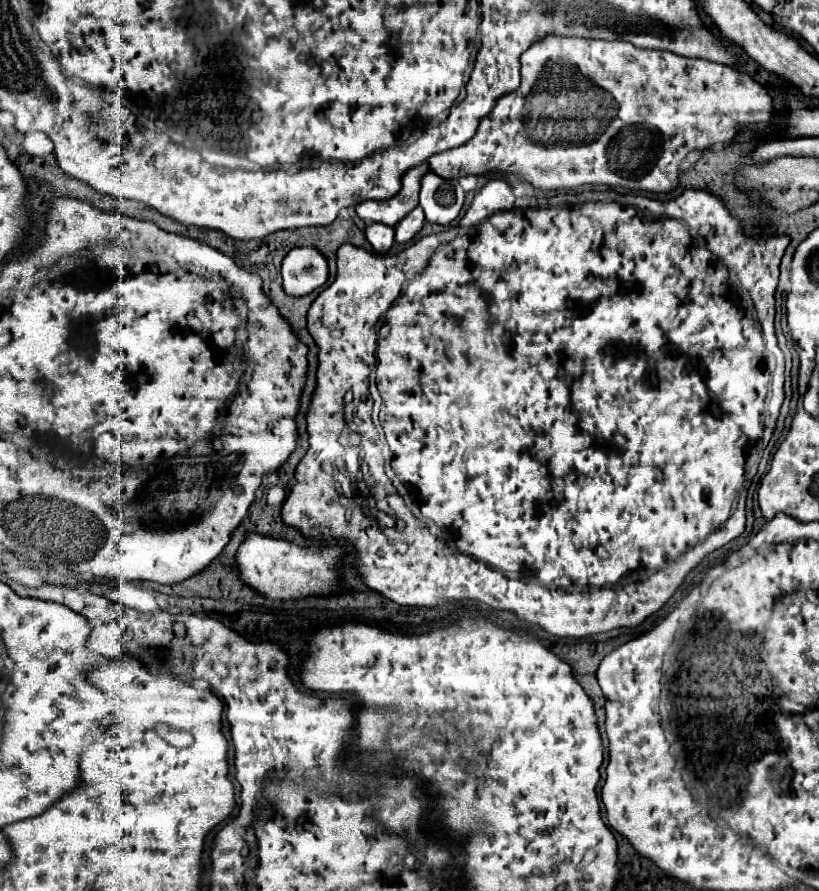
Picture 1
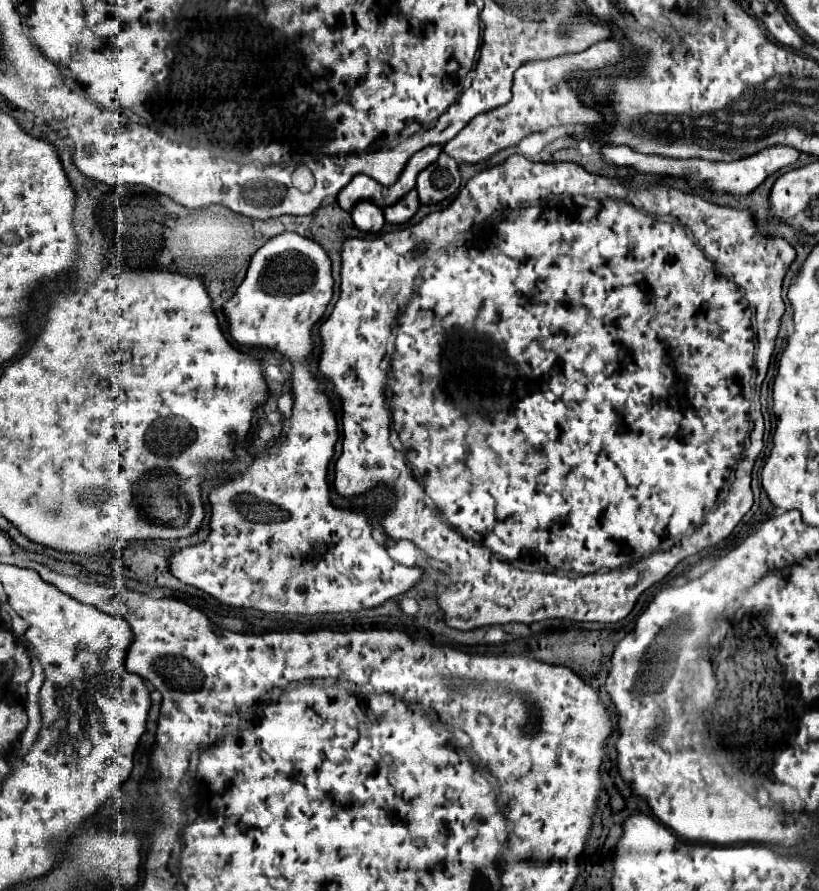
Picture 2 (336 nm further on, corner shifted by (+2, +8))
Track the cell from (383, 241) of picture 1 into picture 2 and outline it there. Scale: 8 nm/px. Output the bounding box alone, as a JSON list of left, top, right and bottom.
[350,201,384,233]

